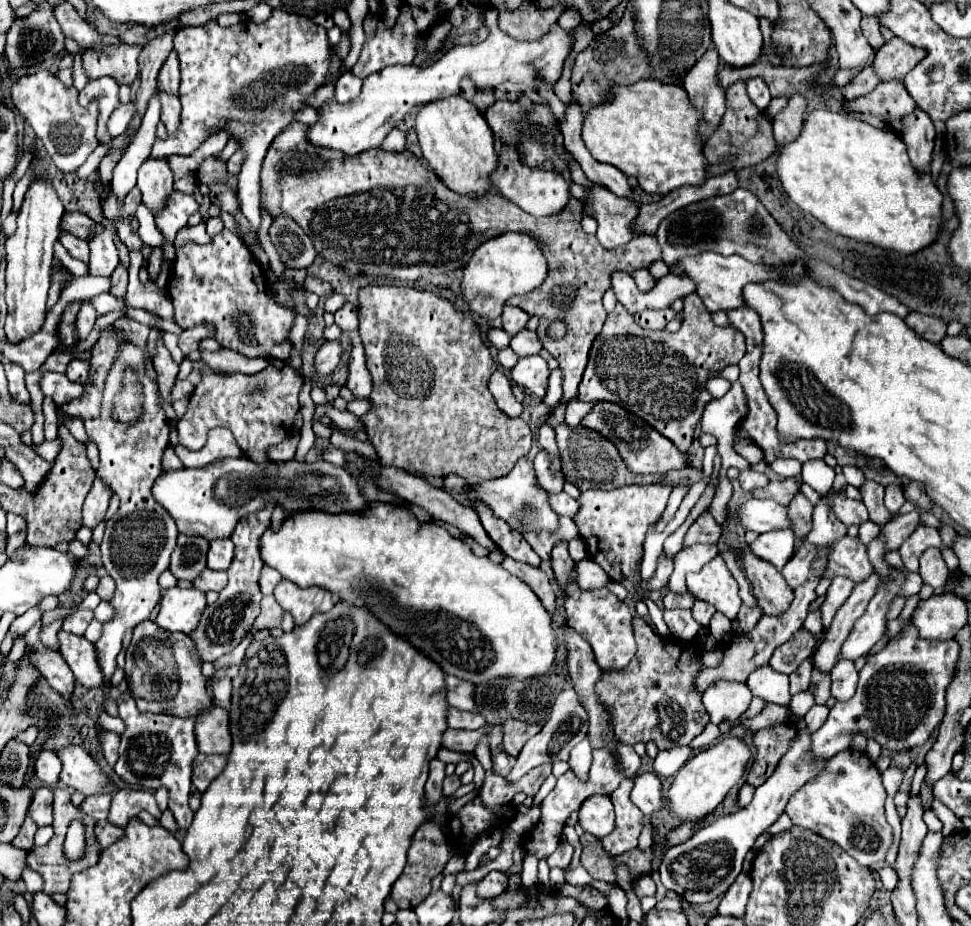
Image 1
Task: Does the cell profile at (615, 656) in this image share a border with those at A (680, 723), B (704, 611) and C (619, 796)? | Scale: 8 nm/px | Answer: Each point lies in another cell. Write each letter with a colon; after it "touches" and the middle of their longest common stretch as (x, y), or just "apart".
A: touches (635, 650)
B: apart
C: apart

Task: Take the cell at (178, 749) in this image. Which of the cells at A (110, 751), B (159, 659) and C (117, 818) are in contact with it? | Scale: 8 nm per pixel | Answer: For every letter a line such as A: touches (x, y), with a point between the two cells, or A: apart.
A: touches (117, 751)
B: touches (171, 714)
C: touches (140, 787)

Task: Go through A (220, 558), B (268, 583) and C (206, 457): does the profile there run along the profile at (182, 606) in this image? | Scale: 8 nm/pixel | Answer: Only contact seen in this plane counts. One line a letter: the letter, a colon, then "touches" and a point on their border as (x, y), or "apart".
A: apart
B: apart
C: apart

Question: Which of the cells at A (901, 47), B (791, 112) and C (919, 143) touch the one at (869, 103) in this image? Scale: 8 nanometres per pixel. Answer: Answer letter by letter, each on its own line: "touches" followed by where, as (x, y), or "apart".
A: touches (891, 80)
B: apart
C: touches (910, 113)

